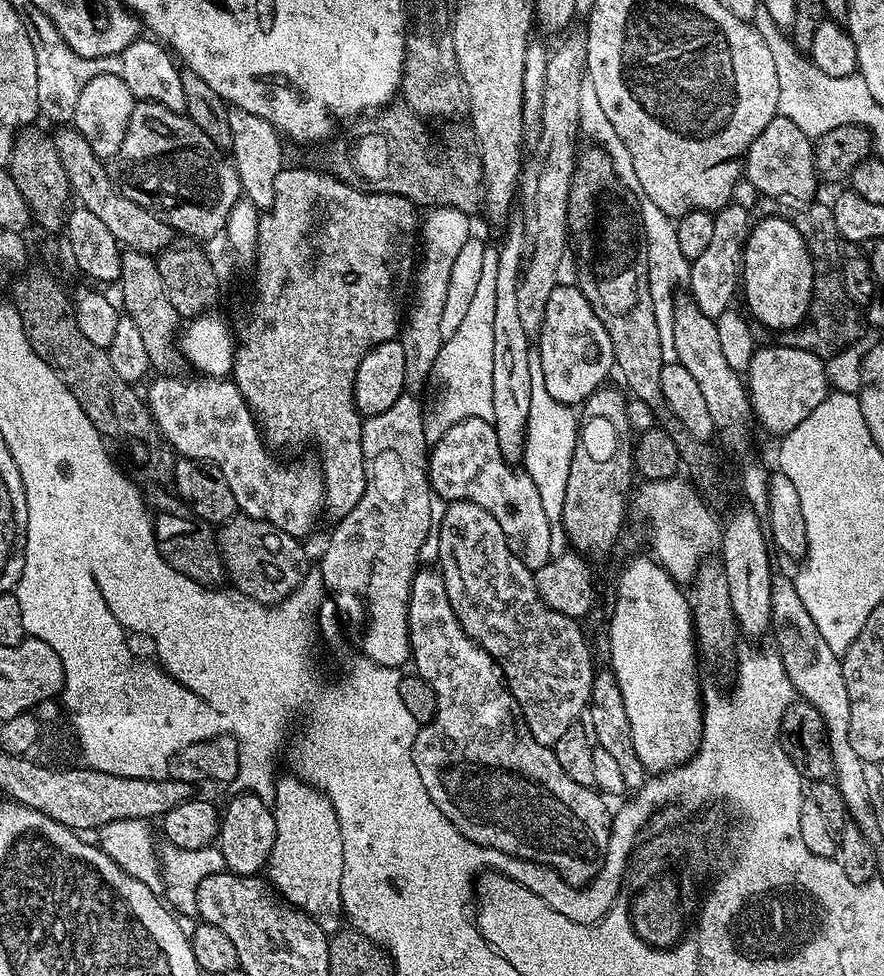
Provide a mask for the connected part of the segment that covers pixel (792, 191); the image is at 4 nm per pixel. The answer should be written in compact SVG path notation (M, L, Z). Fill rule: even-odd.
M779 114L768 123L766 130L750 142L750 150L745 156L744 176L755 186L759 195L770 198L786 198L793 204L811 203L817 196L820 179L816 173L812 150L813 137L802 134L790 118Z

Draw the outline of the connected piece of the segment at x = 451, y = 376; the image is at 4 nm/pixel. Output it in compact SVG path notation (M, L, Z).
M488 246L483 255L482 275L475 290L471 307L459 325L454 338L445 340L440 347L434 369L435 379L440 379L440 397L436 409L431 410L426 420L429 441L435 442L441 434L458 422L469 418L492 421L493 409L493 337L494 306L497 305L497 273L499 247Z

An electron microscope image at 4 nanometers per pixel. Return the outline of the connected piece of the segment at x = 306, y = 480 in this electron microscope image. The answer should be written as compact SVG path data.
M164 374L149 386L146 391L146 403L148 409L152 411L154 422L160 428L160 432L168 439L168 444L172 447L172 451L176 453L177 457L185 460L204 460L207 464L212 464L218 470L222 470L222 478L226 478L226 483L230 485L230 494L234 494L234 502L237 509L243 515L250 518L258 518L262 522L266 522L270 526L274 526L278 530L282 530L286 534L295 536L297 538L305 538L316 528L316 523L320 520L320 512L325 511L324 507L324 471L320 468L319 459L312 458L312 460L292 460L287 464L284 460L275 460L271 456L269 445L266 443L259 424L256 423L256 415L250 410L250 406L246 402L246 398L242 398L242 394L238 390L235 380L231 378L195 378L196 380L175 380L177 377L172 374Z

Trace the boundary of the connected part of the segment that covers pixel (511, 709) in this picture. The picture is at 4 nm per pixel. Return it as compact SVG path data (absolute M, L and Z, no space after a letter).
M421 567L415 578L412 579L412 593L408 603L408 643L411 663L413 665L416 663L415 675L422 677L432 687L436 695L434 718L417 731L412 743L412 761L418 770L420 787L426 790L426 794L430 794L434 806L438 806L438 810L442 810L442 814L446 814L446 818L450 818L453 826L470 842L480 844L484 848L493 848L499 852L504 852L507 856L517 856L535 864L544 864L556 871L567 884L577 886L589 884L598 874L600 867L603 866L604 856L608 853L613 818L610 808L608 812L609 801L597 792L595 787L578 786L578 782L574 782L574 778L570 778L566 775L566 770L562 770L562 766L558 766L555 751L549 745L537 742L530 734L530 730L520 714L518 702L512 697L511 690L505 684L504 675L496 664L496 659L481 644L475 644L458 622L458 618L450 606L450 598L446 594L446 582L440 577L440 573L435 567Z

